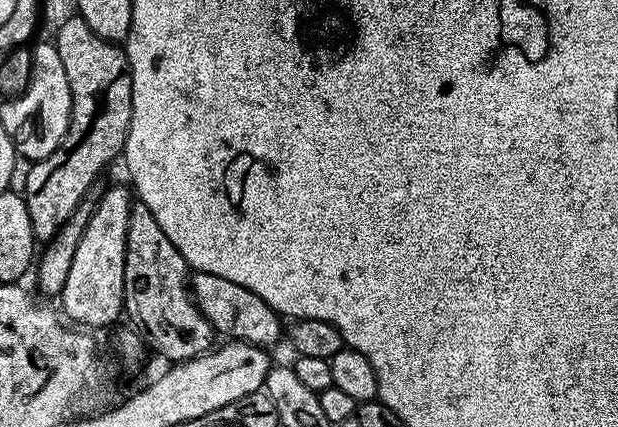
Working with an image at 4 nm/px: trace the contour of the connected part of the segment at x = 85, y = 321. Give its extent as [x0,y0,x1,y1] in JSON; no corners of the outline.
[59,185,133,329]

